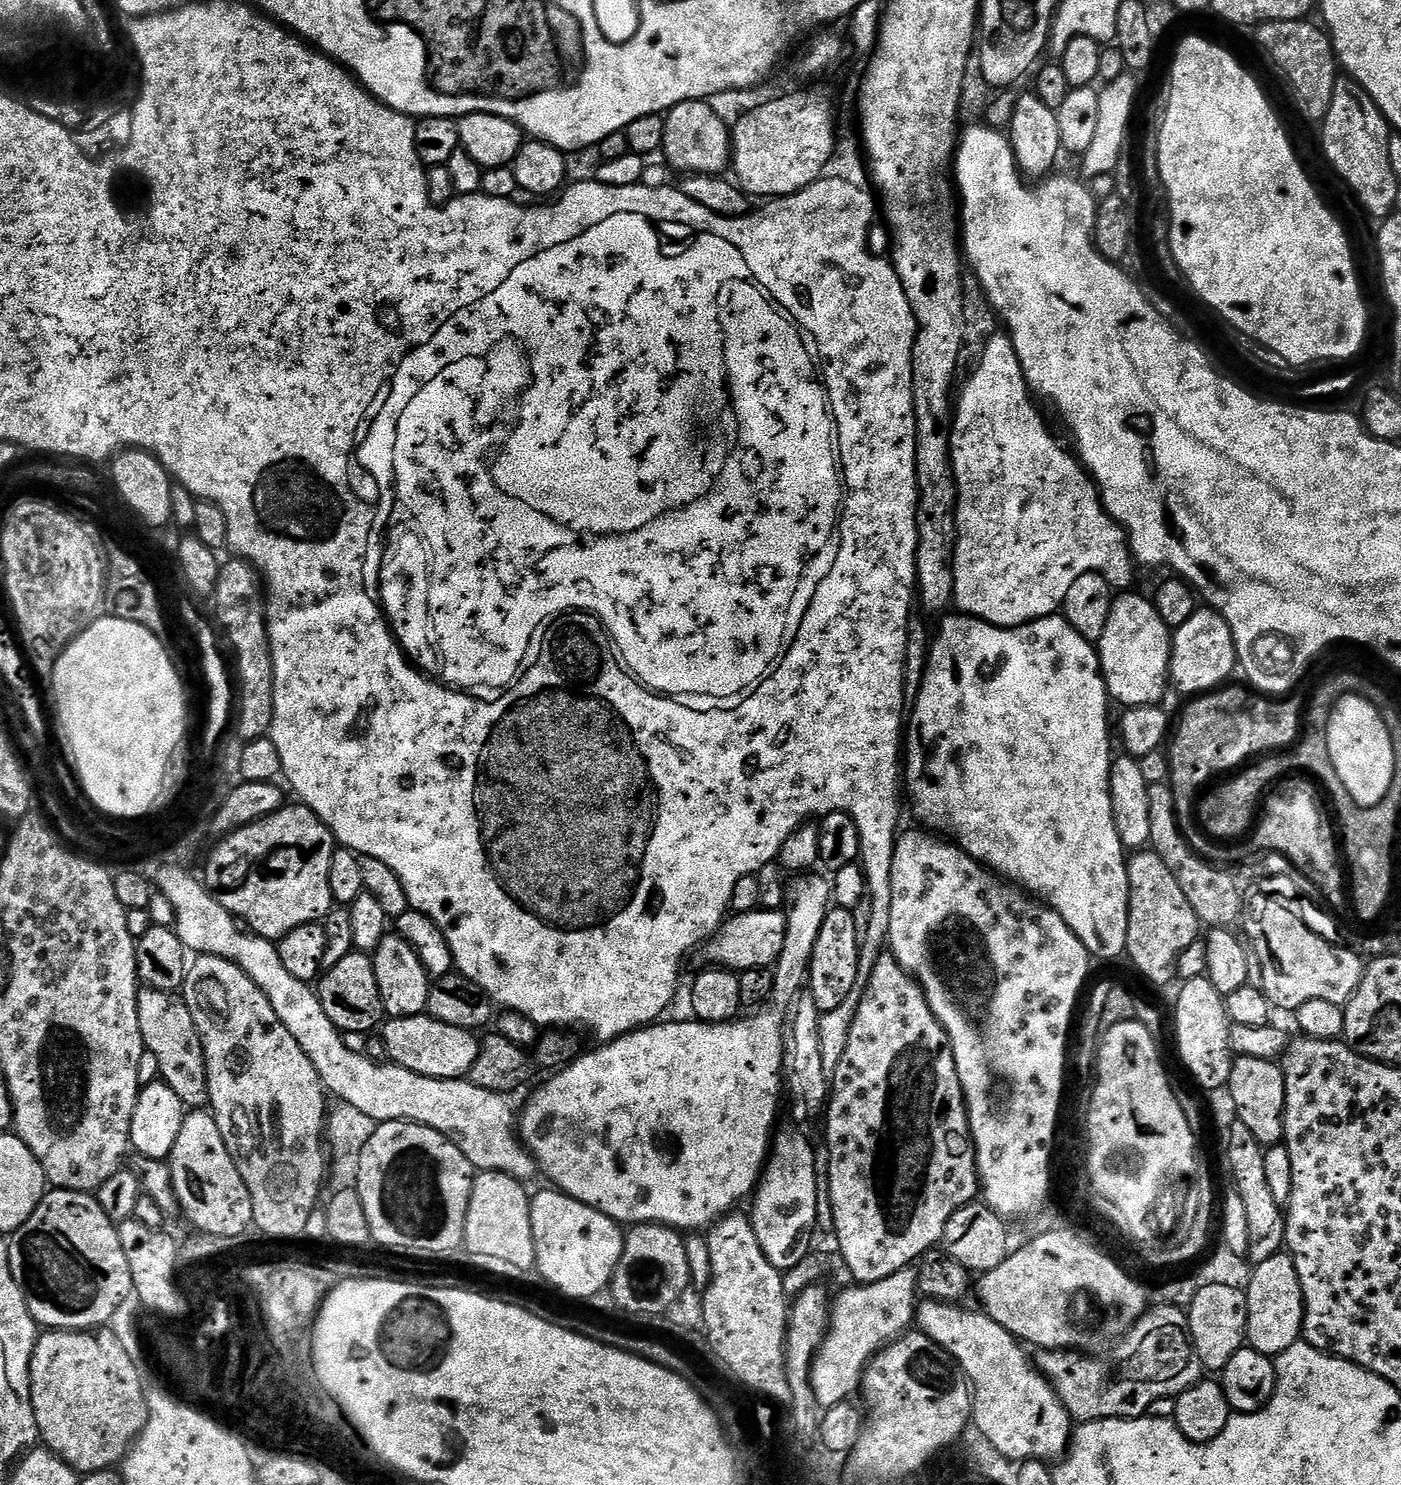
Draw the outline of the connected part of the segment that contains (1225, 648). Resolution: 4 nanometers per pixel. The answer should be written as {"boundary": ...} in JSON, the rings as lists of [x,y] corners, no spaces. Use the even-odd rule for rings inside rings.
{"boundary":[[[1200,606],[1194,614],[1190,614],[1187,622],[1182,622],[1182,626],[1174,629],[1170,684],[1177,693],[1183,688],[1196,688],[1201,694],[1207,694],[1219,689],[1227,681],[1224,679],[1237,668],[1234,634],[1222,614],[1207,606]]]}

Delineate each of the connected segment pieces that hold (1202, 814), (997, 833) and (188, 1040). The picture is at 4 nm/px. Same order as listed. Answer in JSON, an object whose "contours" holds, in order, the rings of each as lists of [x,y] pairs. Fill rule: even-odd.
{"contours":[[[[1323,723],[1312,724],[1309,728],[1307,725],[1303,729],[1298,743],[1291,750],[1285,751],[1283,754],[1265,755],[1263,758],[1249,763],[1243,770],[1237,771],[1235,775],[1228,778],[1233,778],[1233,780],[1228,780],[1225,784],[1218,785],[1213,792],[1205,791],[1203,793],[1203,796],[1205,795],[1204,801],[1202,801],[1202,796],[1198,804],[1198,820],[1202,825],[1203,831],[1209,837],[1215,838],[1220,842],[1229,842],[1228,840],[1234,839],[1235,836],[1242,835],[1248,827],[1249,831],[1257,819],[1262,797],[1269,791],[1270,786],[1275,785],[1285,774],[1291,773],[1288,772],[1291,768],[1301,768],[1304,771],[1301,773],[1311,774],[1319,781],[1322,788],[1322,783],[1324,783],[1325,789],[1323,788],[1323,791],[1325,793],[1328,791],[1332,795],[1330,804],[1333,809],[1337,808],[1339,804],[1344,804],[1350,798],[1350,794],[1346,790],[1346,786],[1342,786],[1342,778],[1338,778],[1338,770],[1334,770],[1334,762],[1330,758],[1327,727]]],[[[1060,614],[1044,616],[1041,620],[1031,620],[1029,624],[1023,624],[1017,628],[999,628],[993,624],[987,624],[985,620],[978,620],[974,616],[955,615],[945,615],[943,617],[945,620],[941,622],[940,629],[937,632],[935,629],[934,635],[931,637],[928,649],[928,665],[926,666],[926,674],[918,694],[918,702],[914,702],[914,706],[906,720],[906,792],[907,795],[908,792],[912,795],[912,812],[924,823],[921,825],[925,829],[931,830],[936,834],[943,834],[956,847],[961,848],[967,856],[973,856],[979,864],[983,864],[985,868],[995,872],[997,876],[1009,882],[1015,882],[1023,891],[1031,894],[1047,907],[1054,909],[1066,922],[1066,926],[1070,926],[1070,930],[1074,930],[1074,934],[1078,934],[1078,940],[1082,942],[1082,946],[1086,946],[1089,957],[1096,959],[1097,956],[1100,960],[1116,960],[1119,956],[1123,957],[1128,951],[1126,946],[1126,930],[1128,929],[1128,861],[1126,859],[1126,849],[1118,838],[1118,830],[1114,826],[1114,814],[1112,813],[1112,803],[1110,802],[1110,770],[1112,769],[1114,751],[1112,752],[1112,740],[1108,737],[1108,704],[1110,705],[1110,697],[1108,687],[1104,685],[1104,676],[1100,672],[1100,653],[1094,647],[1093,641],[1082,638],[1082,634],[1078,634],[1078,630],[1074,630],[1074,626],[1070,626],[1070,622],[1065,620],[1063,615]]],[[[141,987],[136,994],[138,1002],[138,1026],[142,1026],[145,1049],[158,1058],[159,1079],[182,1098],[185,1109],[204,1110],[208,1103],[208,1075],[206,1054],[202,1038],[194,1026],[194,1018],[175,992],[163,992],[158,988]]]]}

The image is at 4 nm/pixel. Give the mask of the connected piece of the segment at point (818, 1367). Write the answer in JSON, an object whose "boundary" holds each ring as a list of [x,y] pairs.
{"boundary":[[[911,1267],[898,1270],[890,1278],[882,1278],[882,1282],[873,1284],[853,1283],[852,1288],[844,1288],[835,1293],[830,1304],[828,1317],[828,1333],[816,1352],[812,1363],[812,1393],[816,1396],[816,1403],[821,1409],[835,1408],[857,1395],[864,1379],[864,1370],[880,1349],[892,1343],[897,1336],[903,1336],[913,1327],[916,1319],[916,1306],[918,1303],[918,1289],[916,1287],[916,1274]]]}

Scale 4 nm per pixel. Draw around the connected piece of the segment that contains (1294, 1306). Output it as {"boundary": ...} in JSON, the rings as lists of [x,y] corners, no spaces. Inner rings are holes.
{"boundary":[[[1279,1254],[1266,1258],[1266,1262],[1251,1269],[1252,1277],[1246,1283],[1248,1294],[1247,1343],[1263,1356],[1281,1356],[1301,1339],[1304,1330],[1304,1295],[1298,1270],[1294,1270],[1292,1257]]]}

